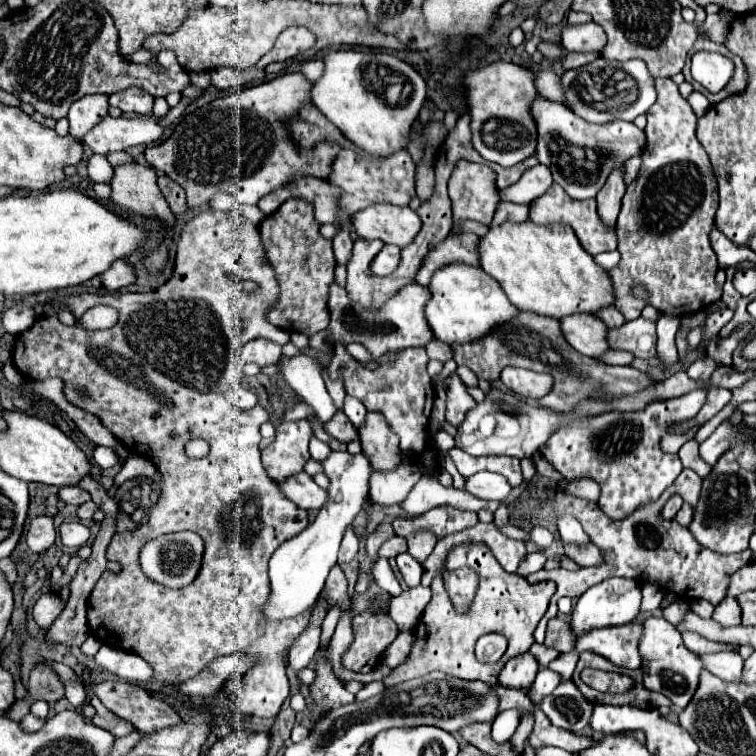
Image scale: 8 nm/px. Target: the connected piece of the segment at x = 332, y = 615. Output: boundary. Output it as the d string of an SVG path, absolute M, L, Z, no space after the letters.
M332 606L332 608L328 610L328 614L326 614L324 624L322 624L322 634L332 636L332 634L334 634L334 628L336 628L336 624L338 624L338 618L340 618L340 610L338 610L338 606Z

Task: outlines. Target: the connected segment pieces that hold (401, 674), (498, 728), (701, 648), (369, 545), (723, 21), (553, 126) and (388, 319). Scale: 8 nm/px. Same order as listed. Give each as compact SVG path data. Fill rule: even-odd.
M480 542L458 544L448 552L444 570L456 570L460 566L472 566L480 574L480 588L476 592L476 598L474 598L470 610L466 614L454 612L452 602L442 584L442 574L438 574L430 584L432 600L428 602L420 622L414 628L416 642L414 642L408 658L404 660L404 664L394 668L394 672L388 678L384 678L386 688L392 688L392 686L402 684L412 678L422 678L434 670L440 670L448 676L456 676L462 680L482 680L488 684L496 684L502 666L510 658L528 652L530 646L534 644L534 628L538 626L540 618L544 616L548 602L556 590L554 582L528 584L518 574L502 572L492 550ZM490 632L506 634L508 650L496 664L480 664L474 656L474 644L482 634L490 634Z
M514 710L500 712L498 718L492 722L492 738L494 738L498 744L510 740L512 734L516 732L518 724L520 724L520 712L514 712Z
M683 632L681 633L684 644L688 650L696 652L696 654L710 654L710 652L726 652L726 650L732 650L736 652L738 646L736 644L722 644L722 642L708 642L704 640L704 637L695 632Z
M382 523L368 536L370 538L366 542L366 550L368 550L368 554L370 554L372 560L378 560L378 548L382 546L384 540L388 540L394 535L392 525L390 523Z
M720 12L720 14L708 14L704 20L704 36L710 40L724 44L726 42L726 32L730 32L730 20L738 16L736 12Z
M538 98L532 104L532 116L538 124L538 148L536 158L548 166L554 182L558 182L574 200L594 198L604 186L612 166L618 160L628 160L644 148L644 132L632 122L614 120L608 124L590 124L580 116L574 116L570 108Z
M412 282L406 284L396 296L392 296L386 306L380 312L366 312L362 310L360 304L352 304L350 298L346 296L346 290L332 284L330 288L330 300L328 300L328 310L330 310L330 332L334 334L336 342L350 344L350 342L360 342L364 344L374 360L378 360L386 352L402 350L408 346L426 346L428 342L434 340L434 332L430 332L430 324L426 324L424 316L424 306L426 300L430 300L430 290L424 286Z

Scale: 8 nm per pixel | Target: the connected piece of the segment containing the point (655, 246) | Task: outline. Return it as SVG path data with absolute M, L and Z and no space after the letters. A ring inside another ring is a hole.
M656 78L658 98L648 110L648 126L646 126L646 148L644 148L644 164L640 168L638 178L626 188L622 198L622 210L616 222L618 232L618 252L622 260L618 268L610 270L610 278L614 282L616 292L616 308L626 316L626 320L636 320L646 304L652 304L664 314L672 316L688 316L710 304L714 304L722 296L722 288L716 284L714 274L718 270L709 234L710 226L700 222L698 218L714 218L718 210L718 184L712 172L712 164L708 160L706 150L696 138L696 114L690 104L680 96L678 86L670 78ZM634 288L646 288L646 298L634 296Z

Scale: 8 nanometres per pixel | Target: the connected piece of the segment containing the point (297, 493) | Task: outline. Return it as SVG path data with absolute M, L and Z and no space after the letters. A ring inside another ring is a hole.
M306 472L296 474L278 486L298 508L320 510L322 504L326 504L326 490L320 488Z

